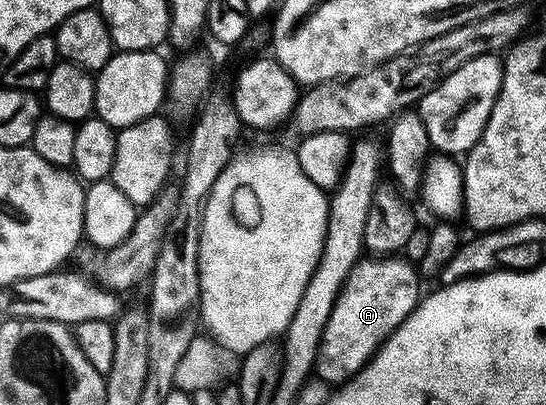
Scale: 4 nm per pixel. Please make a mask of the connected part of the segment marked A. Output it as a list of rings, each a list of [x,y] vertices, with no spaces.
[[[366,255],[358,260],[343,282],[323,329],[317,375],[341,383],[358,373],[418,305],[418,281],[419,270],[405,256]]]

